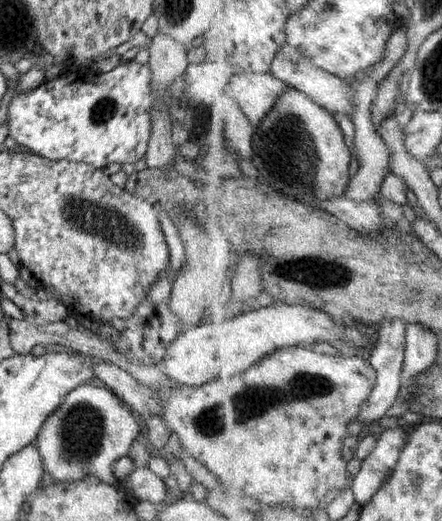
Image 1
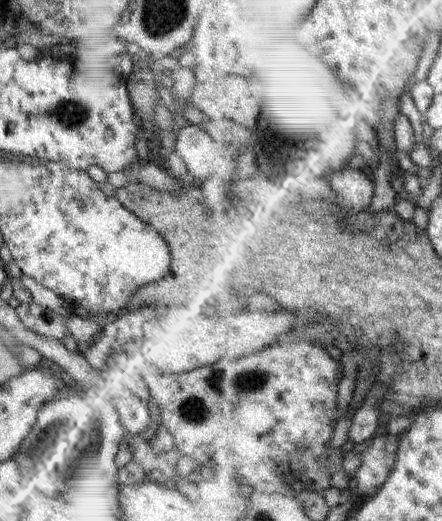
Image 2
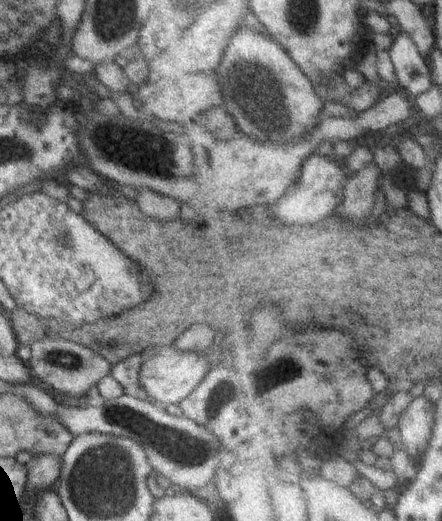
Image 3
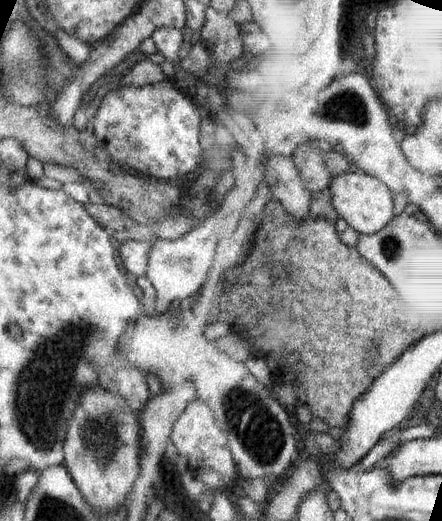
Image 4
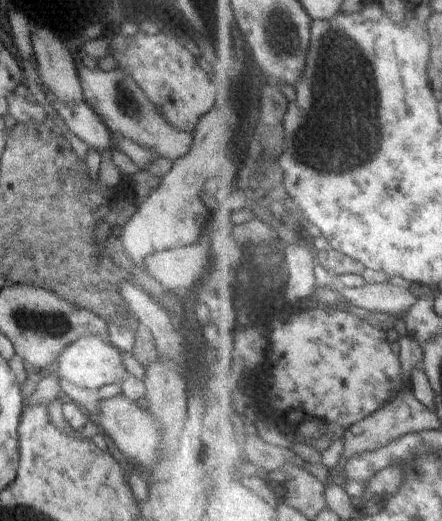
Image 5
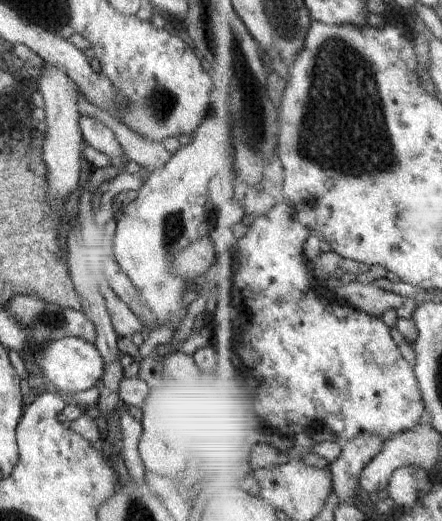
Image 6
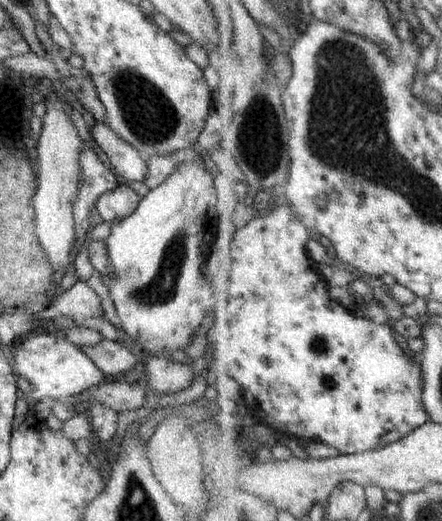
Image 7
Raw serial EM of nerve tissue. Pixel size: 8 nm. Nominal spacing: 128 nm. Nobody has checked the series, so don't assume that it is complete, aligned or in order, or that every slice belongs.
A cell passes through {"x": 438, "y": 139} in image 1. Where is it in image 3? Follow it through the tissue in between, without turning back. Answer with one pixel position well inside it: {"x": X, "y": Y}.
{"x": 412, "y": 66}

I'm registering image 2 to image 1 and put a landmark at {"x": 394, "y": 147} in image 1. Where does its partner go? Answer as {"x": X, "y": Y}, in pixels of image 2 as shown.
{"x": 400, "y": 134}

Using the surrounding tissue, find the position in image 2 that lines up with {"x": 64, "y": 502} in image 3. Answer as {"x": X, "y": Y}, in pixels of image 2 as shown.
{"x": 8, "y": 463}

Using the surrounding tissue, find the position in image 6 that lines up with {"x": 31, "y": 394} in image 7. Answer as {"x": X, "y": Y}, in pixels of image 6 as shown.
{"x": 36, "y": 391}

